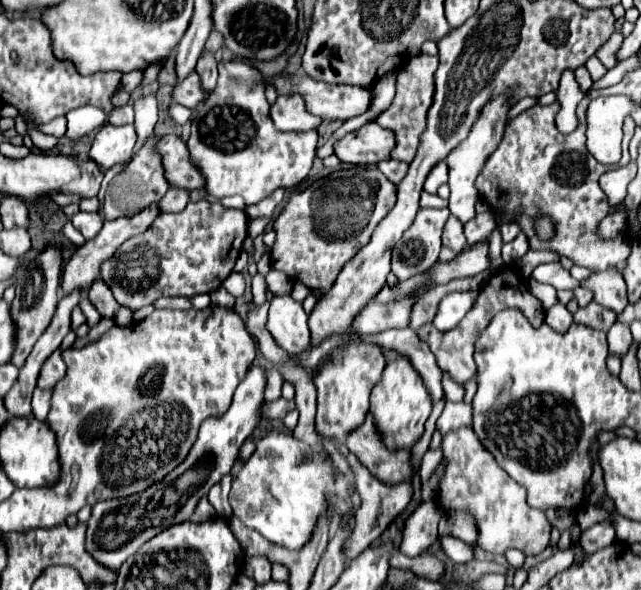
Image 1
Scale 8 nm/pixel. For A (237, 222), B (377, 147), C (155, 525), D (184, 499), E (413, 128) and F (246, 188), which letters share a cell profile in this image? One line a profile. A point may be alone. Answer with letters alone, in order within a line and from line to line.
A
B
C D
E
F

